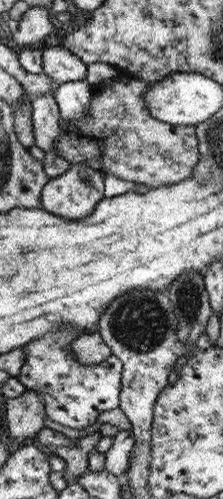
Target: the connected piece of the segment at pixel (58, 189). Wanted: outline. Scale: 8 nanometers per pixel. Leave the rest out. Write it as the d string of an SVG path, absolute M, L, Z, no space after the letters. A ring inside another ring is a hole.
M78 163L63 175L49 178L41 192L40 207L64 219L82 219L92 215L102 199L105 199L103 174L86 163Z

